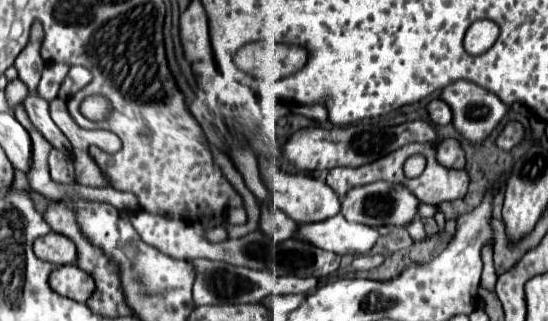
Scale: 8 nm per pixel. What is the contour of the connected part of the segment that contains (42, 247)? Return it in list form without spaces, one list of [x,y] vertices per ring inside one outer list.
[[[50,231],[48,235],[42,235],[40,239],[36,239],[34,243],[34,251],[38,259],[44,259],[52,265],[66,265],[66,263],[74,263],[76,259],[76,247],[74,243],[60,235]]]

